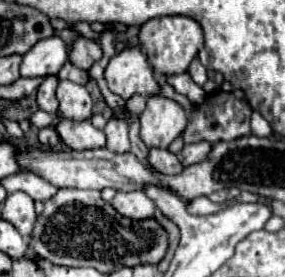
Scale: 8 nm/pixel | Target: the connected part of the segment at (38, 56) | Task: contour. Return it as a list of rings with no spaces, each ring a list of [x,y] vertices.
[[[45,38],[39,40],[39,44],[35,44],[35,48],[31,48],[31,52],[27,52],[23,56],[21,62],[21,78],[37,78],[37,76],[45,76],[45,74],[57,74],[59,68],[69,60],[69,50],[67,44],[57,38]]]

